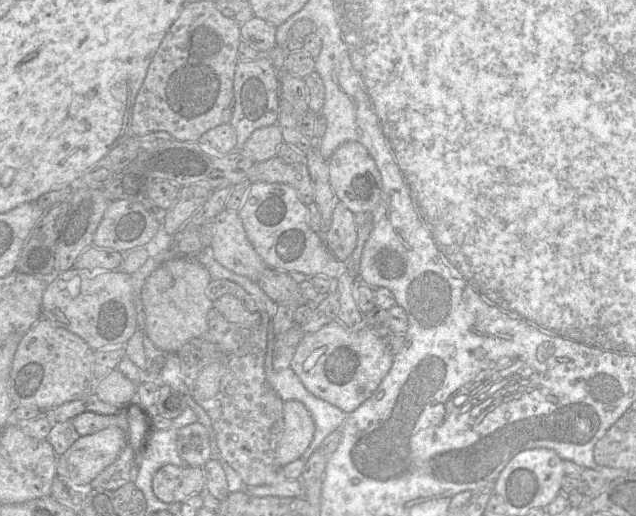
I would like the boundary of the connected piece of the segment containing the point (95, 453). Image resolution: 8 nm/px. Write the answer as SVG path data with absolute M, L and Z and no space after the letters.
M118 427L80 436L65 453L57 457L56 475L72 486L88 485L116 460L125 446L126 433Z

